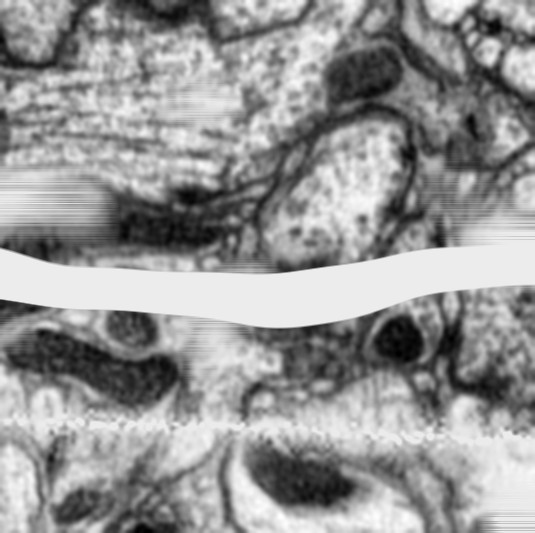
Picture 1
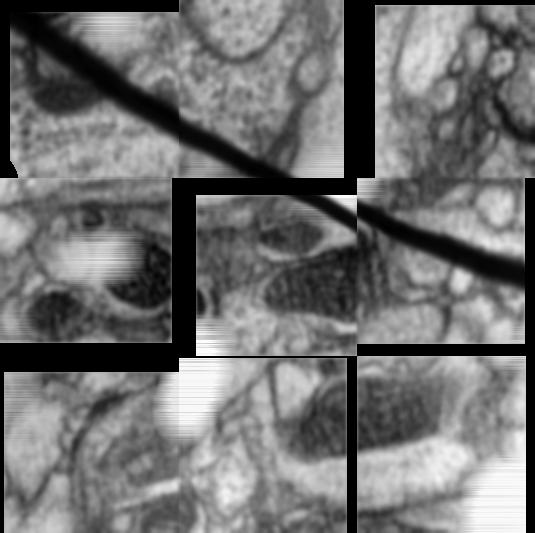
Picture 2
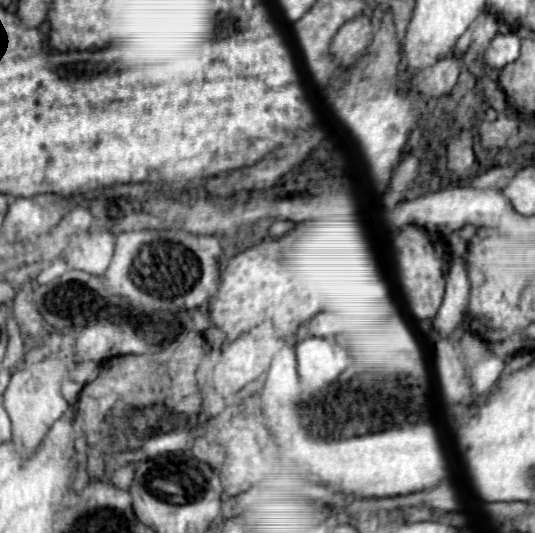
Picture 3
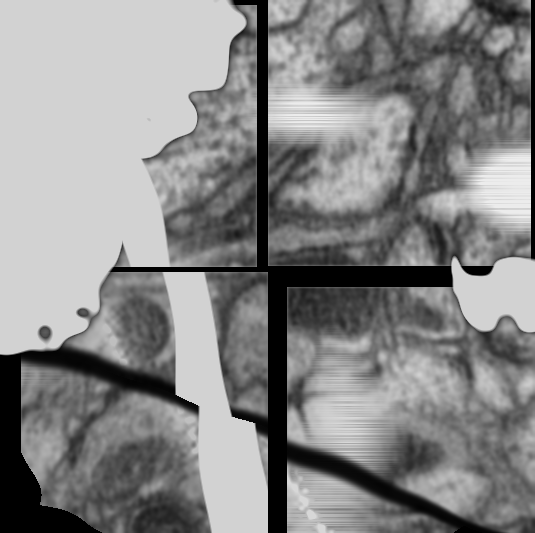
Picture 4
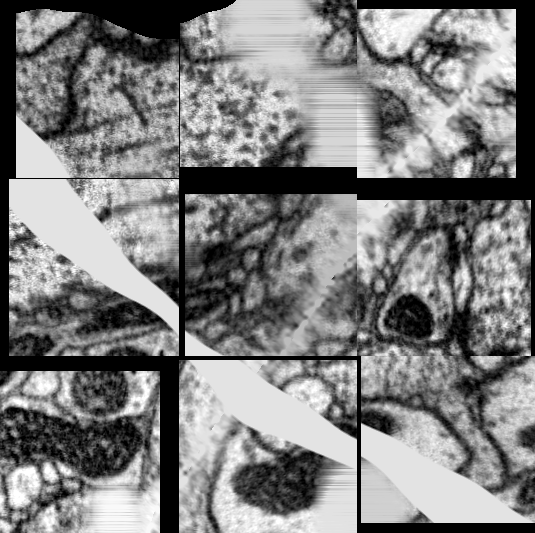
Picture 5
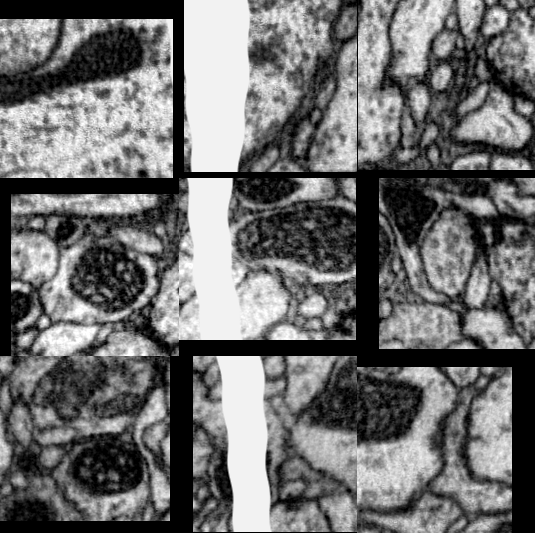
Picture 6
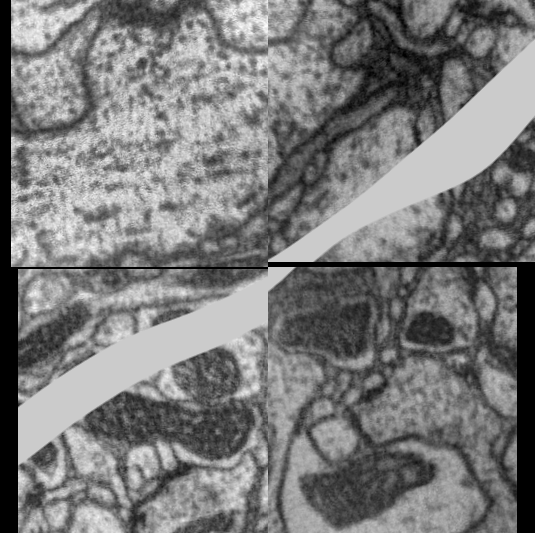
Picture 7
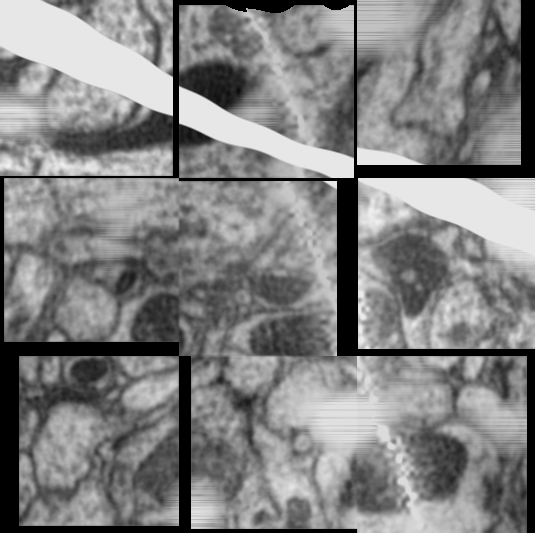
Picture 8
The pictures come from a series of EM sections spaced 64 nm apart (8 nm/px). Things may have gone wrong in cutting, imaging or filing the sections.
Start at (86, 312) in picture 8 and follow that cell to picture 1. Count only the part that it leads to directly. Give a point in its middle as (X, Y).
(80, 315)

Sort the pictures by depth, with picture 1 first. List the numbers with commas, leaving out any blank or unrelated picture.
1, 5, 7, 4, 3, 2, 6, 8

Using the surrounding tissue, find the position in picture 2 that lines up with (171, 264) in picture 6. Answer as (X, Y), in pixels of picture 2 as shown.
(225, 285)

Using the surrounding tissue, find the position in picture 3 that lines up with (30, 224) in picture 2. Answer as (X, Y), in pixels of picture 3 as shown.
(52, 214)

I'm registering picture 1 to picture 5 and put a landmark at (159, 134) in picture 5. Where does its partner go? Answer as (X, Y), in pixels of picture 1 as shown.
(160, 90)

